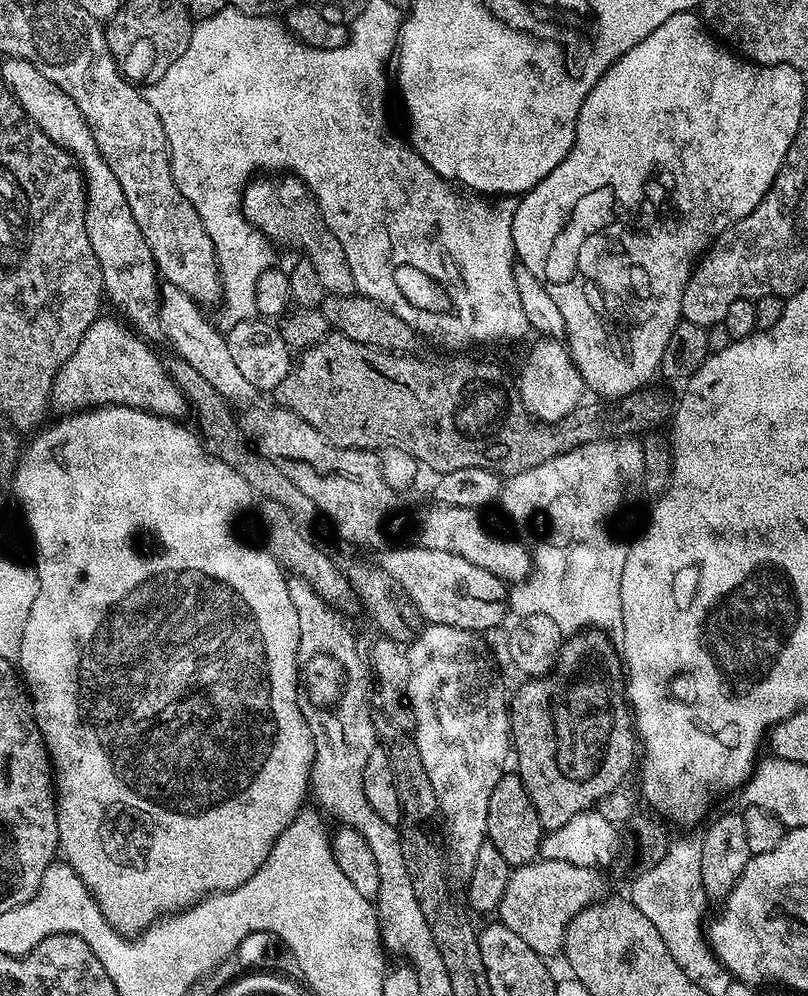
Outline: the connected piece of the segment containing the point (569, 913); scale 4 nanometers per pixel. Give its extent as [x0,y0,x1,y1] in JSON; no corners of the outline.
[498,858,608,958]

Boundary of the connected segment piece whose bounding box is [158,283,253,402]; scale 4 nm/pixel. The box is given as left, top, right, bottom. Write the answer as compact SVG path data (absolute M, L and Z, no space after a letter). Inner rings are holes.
M165 283L159 289L160 294L160 332L170 343L176 347L175 355L184 359L206 378L218 394L229 402L236 402L246 394L253 391L250 382L242 378L238 366L234 366L234 358L230 358L228 341L223 331L219 332L206 317L203 316L201 305L190 299L182 290L178 290L173 284Z

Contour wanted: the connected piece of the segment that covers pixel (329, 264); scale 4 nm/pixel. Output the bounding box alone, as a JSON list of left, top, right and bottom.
[242,174,356,296]

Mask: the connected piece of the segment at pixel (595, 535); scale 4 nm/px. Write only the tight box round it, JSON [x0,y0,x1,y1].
[499,443,628,633]

